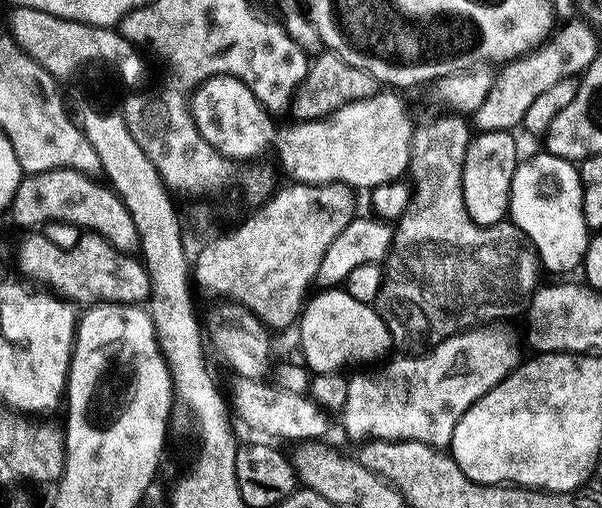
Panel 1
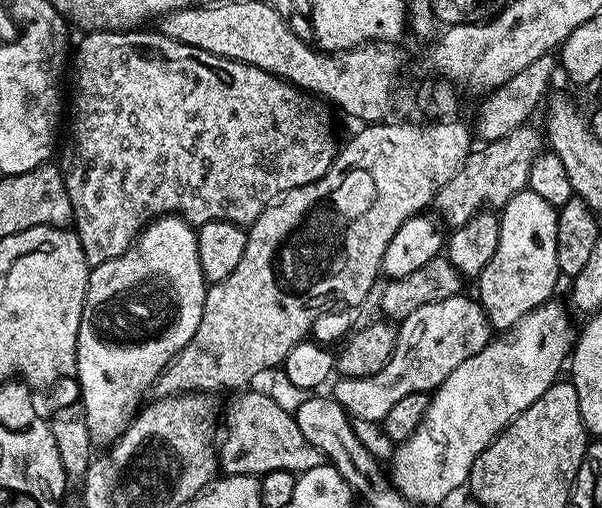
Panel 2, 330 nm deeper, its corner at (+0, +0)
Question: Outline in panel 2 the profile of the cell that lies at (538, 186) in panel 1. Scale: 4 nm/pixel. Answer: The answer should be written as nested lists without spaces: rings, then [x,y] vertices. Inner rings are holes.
[[[527,190],[514,194],[506,202],[500,217],[498,250],[478,278],[478,303],[488,316],[489,325],[496,330],[513,328],[530,310],[553,299],[556,280],[560,276],[556,257],[558,238],[557,209]]]

